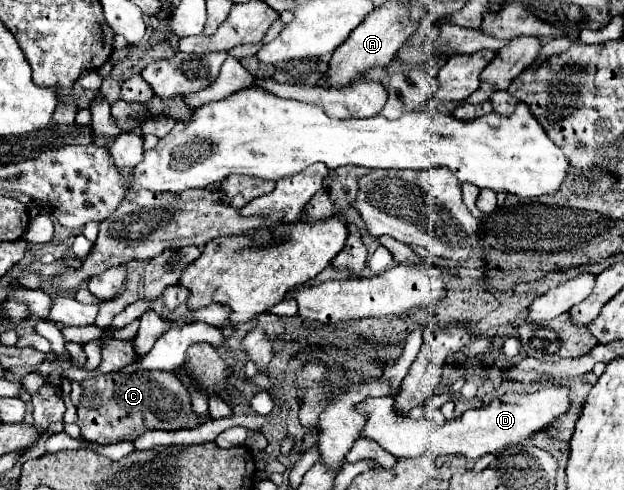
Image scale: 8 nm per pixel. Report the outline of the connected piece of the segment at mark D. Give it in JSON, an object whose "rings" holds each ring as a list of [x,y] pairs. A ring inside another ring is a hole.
{"rings":[[[547,385],[537,393],[509,393],[495,399],[487,406],[465,413],[461,419],[447,421],[443,427],[433,427],[427,419],[411,419],[393,411],[393,399],[367,399],[361,409],[369,413],[363,437],[377,441],[385,451],[395,457],[417,457],[425,449],[435,451],[435,455],[463,455],[469,459],[479,459],[487,453],[497,453],[505,445],[515,445],[531,439],[533,433],[541,431],[545,425],[553,423],[561,413],[569,409],[569,389],[561,385]]]}

